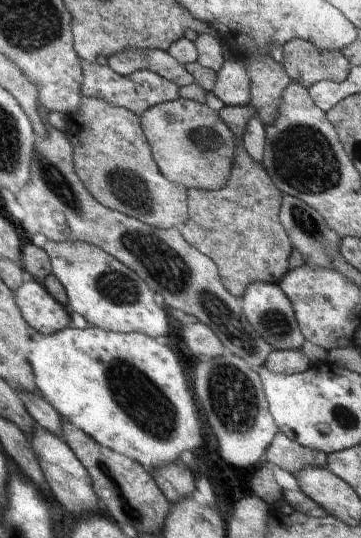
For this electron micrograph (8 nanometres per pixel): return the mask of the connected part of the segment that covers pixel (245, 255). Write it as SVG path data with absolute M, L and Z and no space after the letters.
M247 103L237 107L223 106L218 114L239 143L229 179L225 187L217 191L188 189L189 219L178 230L191 247L207 255L217 265L223 287L231 295L242 297L249 283L278 284L289 269L293 246L279 219L282 191L275 187L263 164L257 163L243 149L247 122L251 117L258 117L257 111Z

